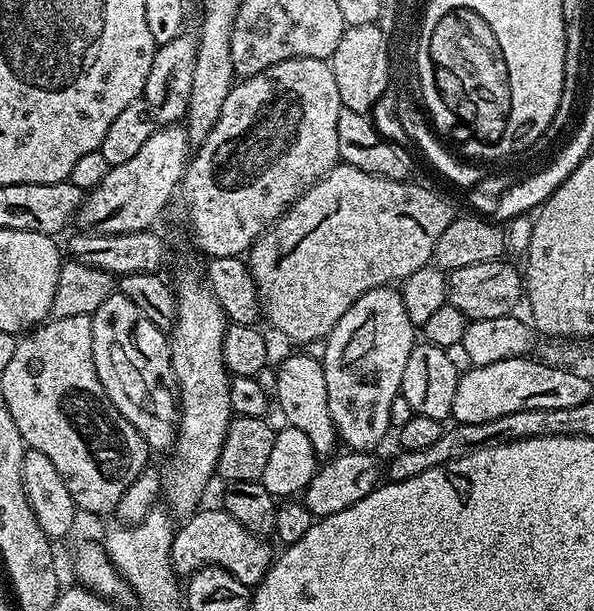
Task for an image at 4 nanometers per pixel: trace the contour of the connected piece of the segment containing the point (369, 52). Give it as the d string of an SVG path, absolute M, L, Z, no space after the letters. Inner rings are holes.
M376 24L348 26L342 40L338 40L338 48L334 48L330 65L334 72L334 84L338 84L341 107L350 112L368 114L390 86L387 36Z

